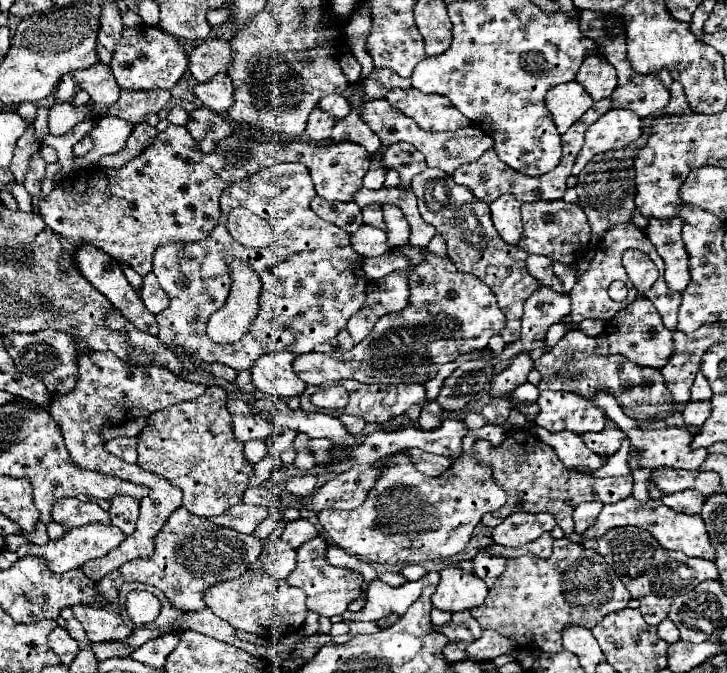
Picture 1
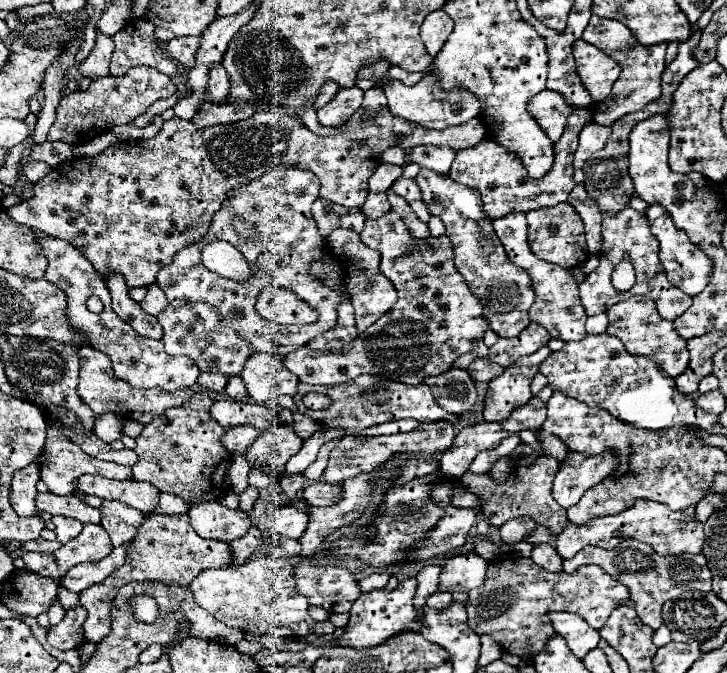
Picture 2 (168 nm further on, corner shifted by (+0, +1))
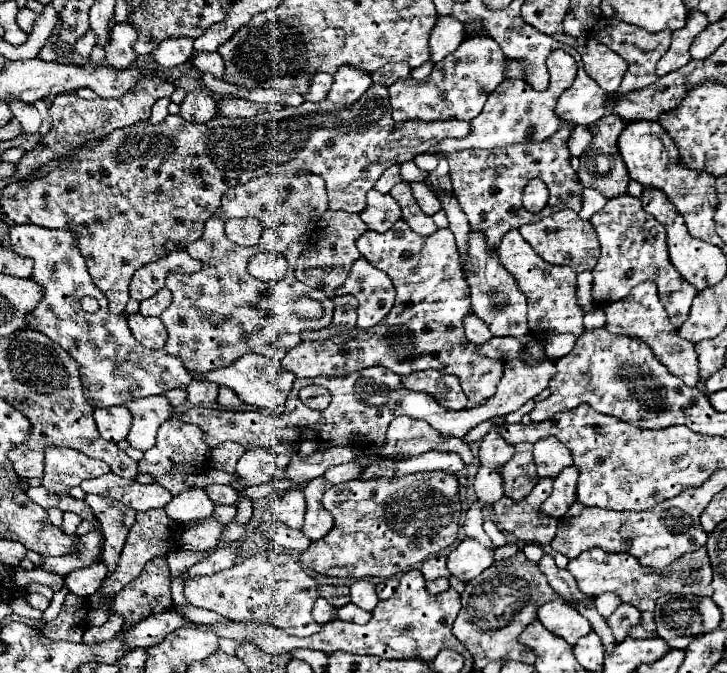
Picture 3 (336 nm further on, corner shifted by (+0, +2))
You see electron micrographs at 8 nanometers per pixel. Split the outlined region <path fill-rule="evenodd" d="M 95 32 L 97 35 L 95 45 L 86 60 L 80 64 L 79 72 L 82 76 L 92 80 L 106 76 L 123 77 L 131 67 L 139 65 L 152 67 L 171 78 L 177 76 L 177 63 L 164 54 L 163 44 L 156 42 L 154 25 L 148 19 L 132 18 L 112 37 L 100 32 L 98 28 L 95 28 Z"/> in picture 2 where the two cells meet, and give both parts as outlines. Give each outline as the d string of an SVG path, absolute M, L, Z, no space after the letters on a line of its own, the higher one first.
M142 17L130 19L118 33L112 36L112 39L115 43L115 49L111 58L109 76L123 77L131 67L139 67L139 65L152 67L171 78L177 76L177 63L164 54L163 44L156 42L154 25L148 19Z
M95 28L95 32L97 35L95 45L79 68L82 76L92 80L109 76L109 67L115 49L115 43L110 35L105 35L98 28Z

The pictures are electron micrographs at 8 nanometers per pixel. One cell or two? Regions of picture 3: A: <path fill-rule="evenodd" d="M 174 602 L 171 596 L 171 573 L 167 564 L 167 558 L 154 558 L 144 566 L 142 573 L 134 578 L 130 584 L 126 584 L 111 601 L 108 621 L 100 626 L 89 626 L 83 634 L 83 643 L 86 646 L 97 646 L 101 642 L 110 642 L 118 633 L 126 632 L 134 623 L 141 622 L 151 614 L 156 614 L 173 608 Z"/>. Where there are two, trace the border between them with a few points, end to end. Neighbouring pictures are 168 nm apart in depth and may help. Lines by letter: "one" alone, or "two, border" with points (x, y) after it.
A: two, border (111, 613), (118, 613), (124, 619), (120, 628), (122, 631)

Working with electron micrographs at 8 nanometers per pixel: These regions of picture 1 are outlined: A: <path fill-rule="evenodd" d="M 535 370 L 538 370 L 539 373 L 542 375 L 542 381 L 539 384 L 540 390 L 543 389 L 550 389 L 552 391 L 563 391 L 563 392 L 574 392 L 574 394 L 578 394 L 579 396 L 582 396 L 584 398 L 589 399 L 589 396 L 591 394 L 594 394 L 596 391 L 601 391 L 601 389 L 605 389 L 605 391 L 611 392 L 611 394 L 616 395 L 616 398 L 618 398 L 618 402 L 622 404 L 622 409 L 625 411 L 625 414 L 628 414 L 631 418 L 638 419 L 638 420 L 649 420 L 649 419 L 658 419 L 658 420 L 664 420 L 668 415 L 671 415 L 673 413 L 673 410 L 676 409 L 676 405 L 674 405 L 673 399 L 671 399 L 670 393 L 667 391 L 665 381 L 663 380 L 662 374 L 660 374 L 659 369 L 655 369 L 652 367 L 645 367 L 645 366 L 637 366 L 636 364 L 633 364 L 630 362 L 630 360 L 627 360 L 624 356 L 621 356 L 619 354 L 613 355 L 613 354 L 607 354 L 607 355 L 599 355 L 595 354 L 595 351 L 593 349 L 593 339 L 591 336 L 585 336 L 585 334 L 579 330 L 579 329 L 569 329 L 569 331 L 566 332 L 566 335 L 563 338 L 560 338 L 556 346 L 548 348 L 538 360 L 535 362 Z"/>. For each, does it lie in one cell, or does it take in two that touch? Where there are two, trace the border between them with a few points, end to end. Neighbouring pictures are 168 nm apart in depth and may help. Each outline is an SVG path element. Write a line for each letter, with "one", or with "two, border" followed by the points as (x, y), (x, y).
A: one

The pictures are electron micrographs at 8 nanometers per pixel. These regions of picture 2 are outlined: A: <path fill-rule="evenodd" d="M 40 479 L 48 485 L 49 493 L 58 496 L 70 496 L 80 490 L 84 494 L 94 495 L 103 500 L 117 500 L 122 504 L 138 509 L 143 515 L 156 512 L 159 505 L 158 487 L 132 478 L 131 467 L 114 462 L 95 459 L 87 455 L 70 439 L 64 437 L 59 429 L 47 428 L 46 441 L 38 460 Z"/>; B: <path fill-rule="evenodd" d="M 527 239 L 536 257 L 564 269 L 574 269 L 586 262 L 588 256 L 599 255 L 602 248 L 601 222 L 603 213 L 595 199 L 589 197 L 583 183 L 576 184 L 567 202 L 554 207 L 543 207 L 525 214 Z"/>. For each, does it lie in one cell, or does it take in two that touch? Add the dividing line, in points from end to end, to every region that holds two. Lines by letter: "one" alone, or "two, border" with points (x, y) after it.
A: two, border (131, 478), (117, 479), (86, 473), (77, 481), (77, 489)
B: two, border (567, 201), (583, 223), (587, 249), (591, 253)

